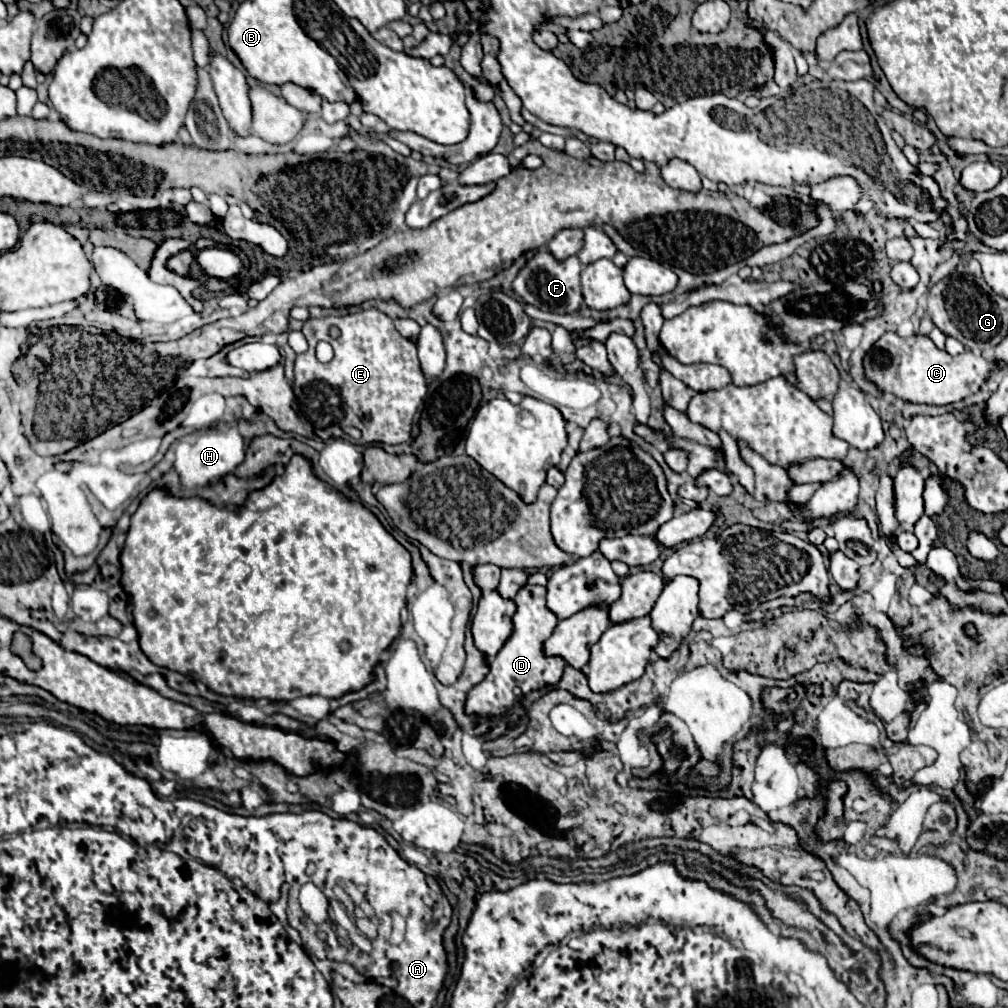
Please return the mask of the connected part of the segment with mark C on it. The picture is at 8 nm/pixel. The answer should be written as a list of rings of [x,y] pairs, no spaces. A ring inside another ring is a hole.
[[[886,332],[864,356],[866,378],[872,380],[882,394],[892,394],[914,404],[934,406],[946,406],[978,392],[988,372],[996,368],[1004,368],[1002,362],[986,362],[982,356],[972,352],[950,356],[946,350],[936,348],[928,336],[920,334],[900,338],[894,332]]]

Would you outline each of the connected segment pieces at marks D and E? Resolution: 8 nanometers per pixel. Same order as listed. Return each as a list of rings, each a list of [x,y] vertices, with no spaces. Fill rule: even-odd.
[[[526,584],[514,596],[514,604],[516,612],[512,616],[514,628],[510,638],[498,652],[496,660],[490,664],[490,672],[486,674],[486,678],[480,684],[476,684],[466,698],[466,714],[474,714],[478,718],[474,726],[476,736],[486,736],[496,726],[496,718],[506,716],[510,710],[514,710],[524,694],[532,690],[542,690],[544,686],[556,686],[566,666],[562,658],[542,656],[542,644],[546,638],[550,638],[552,630],[558,624],[556,616],[550,610],[546,610],[546,588]]]
[[[360,310],[356,314],[348,316],[326,316],[322,320],[310,318],[304,324],[304,336],[310,344],[310,348],[304,354],[296,356],[294,364],[294,400],[296,400],[296,410],[298,414],[312,424],[312,430],[318,438],[328,440],[328,438],[350,438],[344,434],[342,426],[356,426],[362,432],[362,440],[352,440],[362,446],[370,444],[402,444],[410,440],[410,428],[412,428],[412,418],[422,404],[422,398],[426,396],[426,380],[422,378],[422,368],[418,366],[418,356],[416,356],[416,344],[402,338],[392,320],[378,312],[378,310]],[[336,326],[340,330],[338,338],[330,336],[330,328]],[[320,340],[326,340],[334,348],[334,358],[328,364],[318,362],[314,356],[314,348]]]

